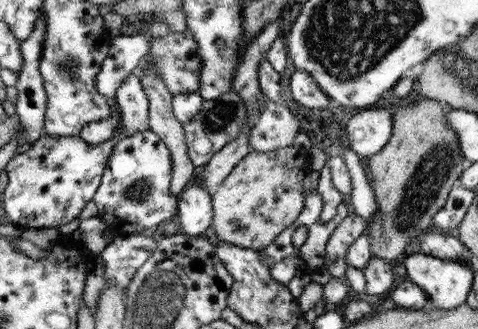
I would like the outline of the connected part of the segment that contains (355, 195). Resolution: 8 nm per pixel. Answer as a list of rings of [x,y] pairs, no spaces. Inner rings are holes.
[[[347,147],[347,152],[345,152],[343,159],[352,179],[353,189],[350,196],[354,212],[359,214],[368,225],[376,216],[376,211],[378,210],[373,188],[367,178],[365,168],[361,165],[362,159],[350,147]]]

